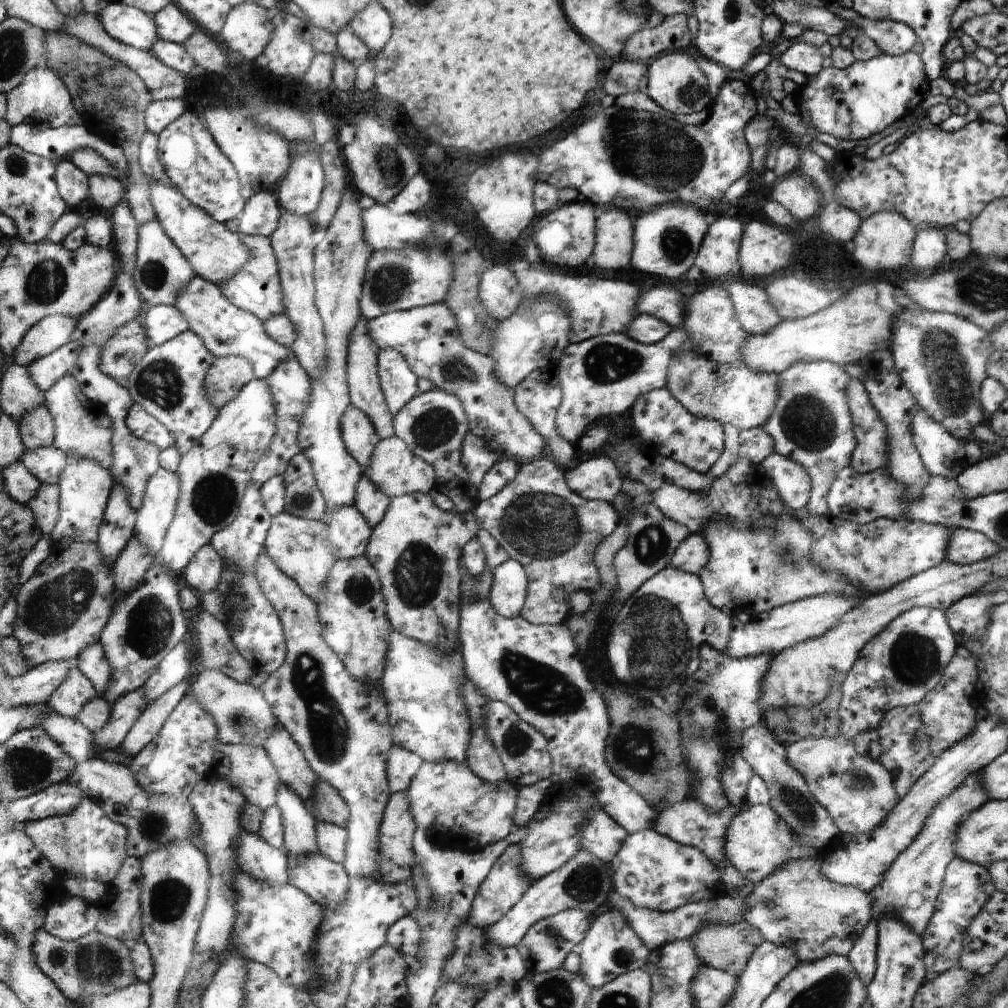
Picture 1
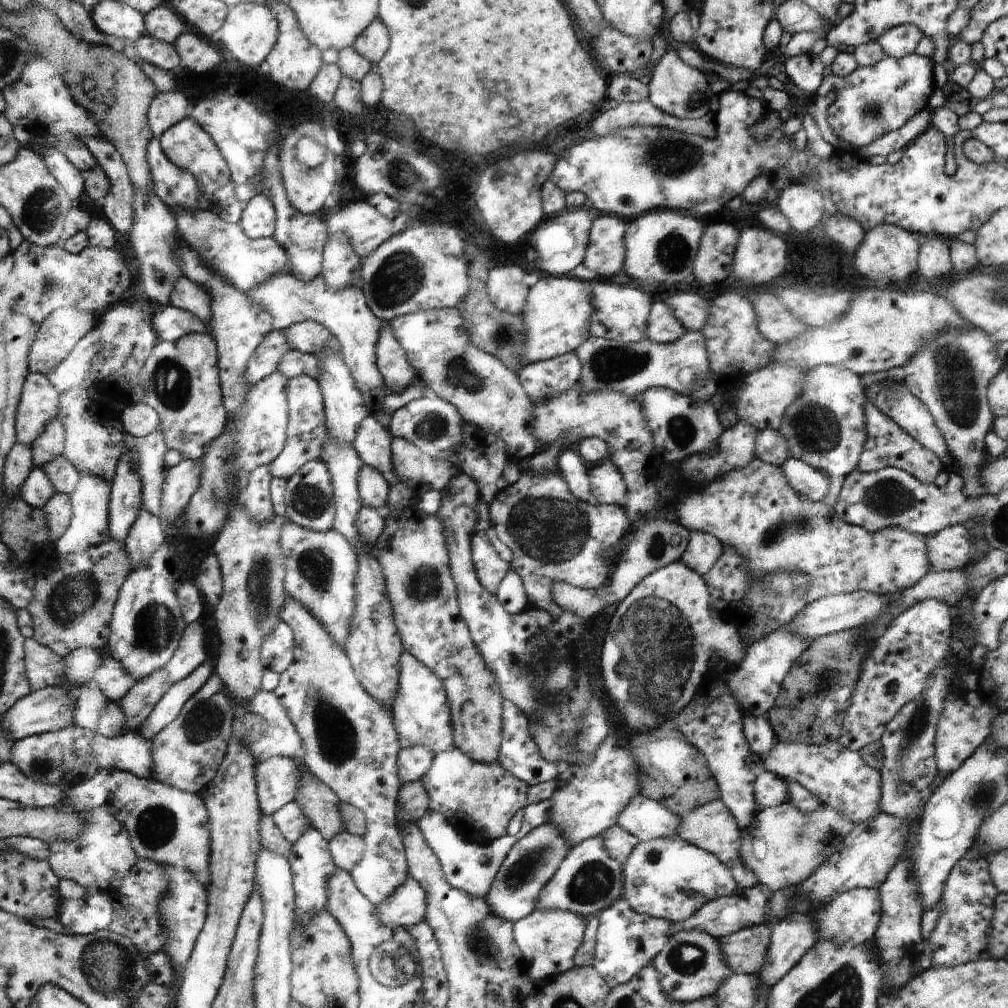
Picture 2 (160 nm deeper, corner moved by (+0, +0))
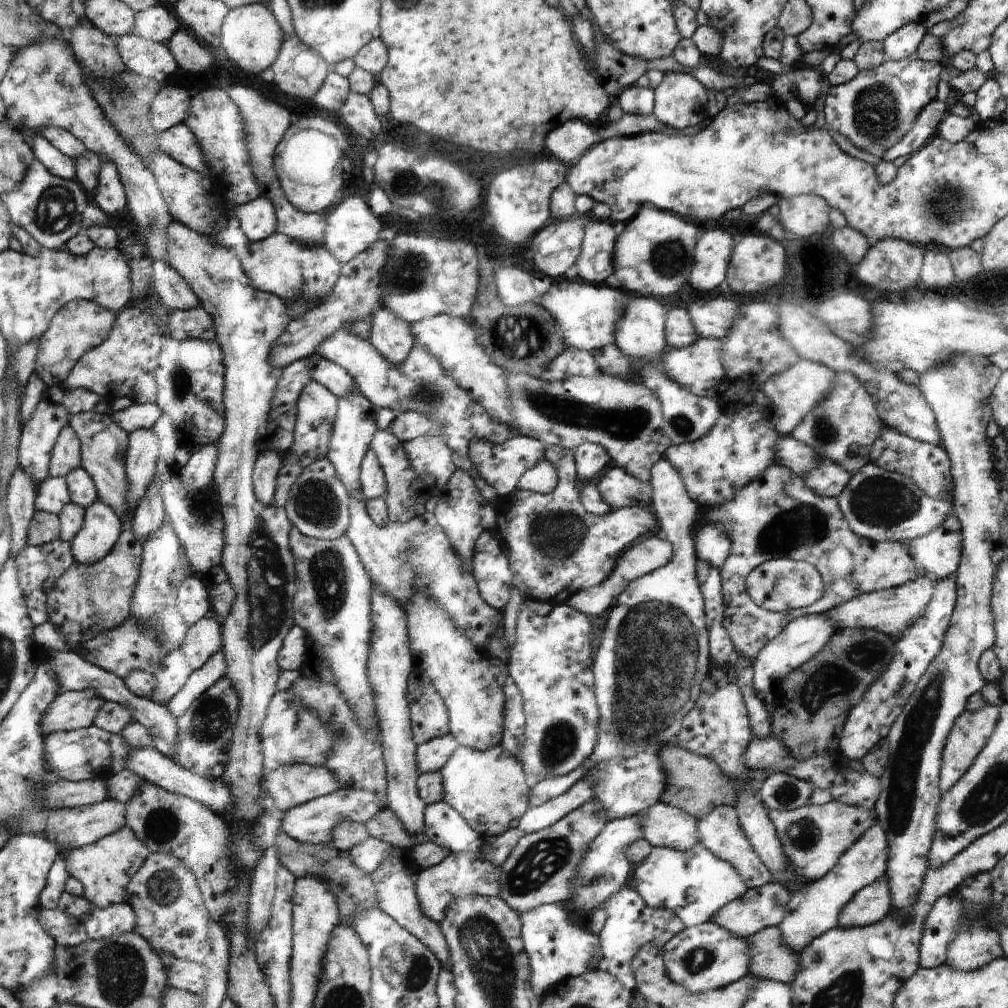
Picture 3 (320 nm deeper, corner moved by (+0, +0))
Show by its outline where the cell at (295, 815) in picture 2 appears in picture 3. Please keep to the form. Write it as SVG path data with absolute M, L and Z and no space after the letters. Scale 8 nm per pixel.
M342 786L336 792L330 793L298 805L285 811L283 818L283 832L301 843L330 845L335 829L343 821L367 823L382 810L386 810L384 803L379 801L377 794L360 789L348 789Z

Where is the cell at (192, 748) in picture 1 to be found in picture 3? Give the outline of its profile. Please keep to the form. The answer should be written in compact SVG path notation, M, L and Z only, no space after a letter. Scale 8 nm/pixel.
M224 676L198 697L182 717L176 718L173 759L186 770L202 776L222 777L239 711L239 698L232 681Z

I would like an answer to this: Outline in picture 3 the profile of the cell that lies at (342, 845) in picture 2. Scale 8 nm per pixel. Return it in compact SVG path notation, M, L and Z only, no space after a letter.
M370 837L368 840L354 845L346 853L353 858L355 865L358 865L363 871L366 871L366 874L370 875L375 870L378 870L381 864L386 862L386 858L390 858L392 846L374 837Z

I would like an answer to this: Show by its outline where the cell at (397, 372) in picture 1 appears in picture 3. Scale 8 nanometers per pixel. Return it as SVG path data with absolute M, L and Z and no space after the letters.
M384 306L372 314L371 322L369 341L383 357L400 365L408 358L415 344L411 324Z

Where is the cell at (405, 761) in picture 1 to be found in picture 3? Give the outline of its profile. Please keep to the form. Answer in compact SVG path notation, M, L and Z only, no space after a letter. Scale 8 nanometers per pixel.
M450 732L440 738L419 744L416 753L419 774L442 769L446 761L448 761L458 749L458 746L460 746L460 744L458 744L454 735Z

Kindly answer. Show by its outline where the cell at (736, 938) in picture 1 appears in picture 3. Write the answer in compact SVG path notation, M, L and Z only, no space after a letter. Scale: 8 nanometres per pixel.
M778 927L762 929L746 938L751 952L749 972L758 979L772 979L791 985L801 970L800 952L785 944Z

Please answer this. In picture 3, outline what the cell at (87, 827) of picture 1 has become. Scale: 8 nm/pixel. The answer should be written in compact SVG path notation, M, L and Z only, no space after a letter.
M124 826L118 833L109 834L92 846L71 850L67 857L71 873L85 884L86 896L100 908L106 908L110 904L129 901L131 896L128 886L132 882L130 878L138 872L138 868L150 854L153 853L149 847L137 837L133 830Z

